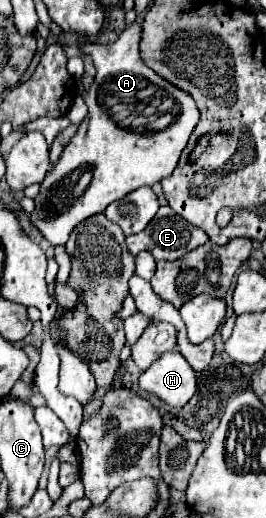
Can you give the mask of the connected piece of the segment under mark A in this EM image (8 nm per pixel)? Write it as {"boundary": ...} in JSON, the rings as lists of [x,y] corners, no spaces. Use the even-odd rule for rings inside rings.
{"boundary":[[[138,22],[128,26],[120,34],[120,38],[108,46],[80,44],[80,50],[84,54],[90,54],[96,66],[94,84],[84,94],[88,116],[78,126],[76,136],[64,148],[58,164],[50,170],[50,174],[46,174],[40,194],[34,198],[36,208],[32,212],[34,226],[40,228],[46,240],[54,246],[66,244],[68,234],[76,224],[92,214],[102,212],[110,202],[124,198],[128,192],[140,186],[154,186],[162,178],[170,176],[196,124],[200,122],[200,112],[194,98],[144,66],[138,56],[138,44]],[[158,88],[174,98],[176,106],[180,108],[180,116],[176,116],[176,122],[162,132],[138,132],[136,128],[132,128],[132,120],[142,114],[148,100]]]}

